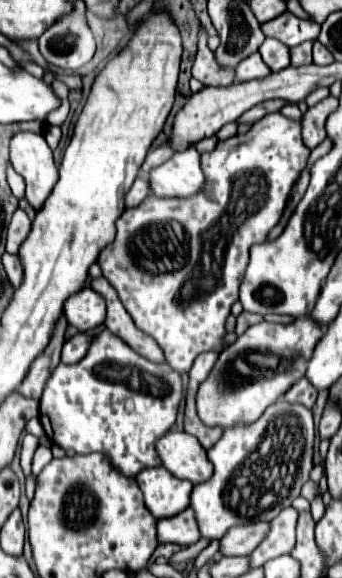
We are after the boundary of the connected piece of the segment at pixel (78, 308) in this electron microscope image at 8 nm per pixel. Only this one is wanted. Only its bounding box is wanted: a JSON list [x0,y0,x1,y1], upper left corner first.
[65,287,105,331]

